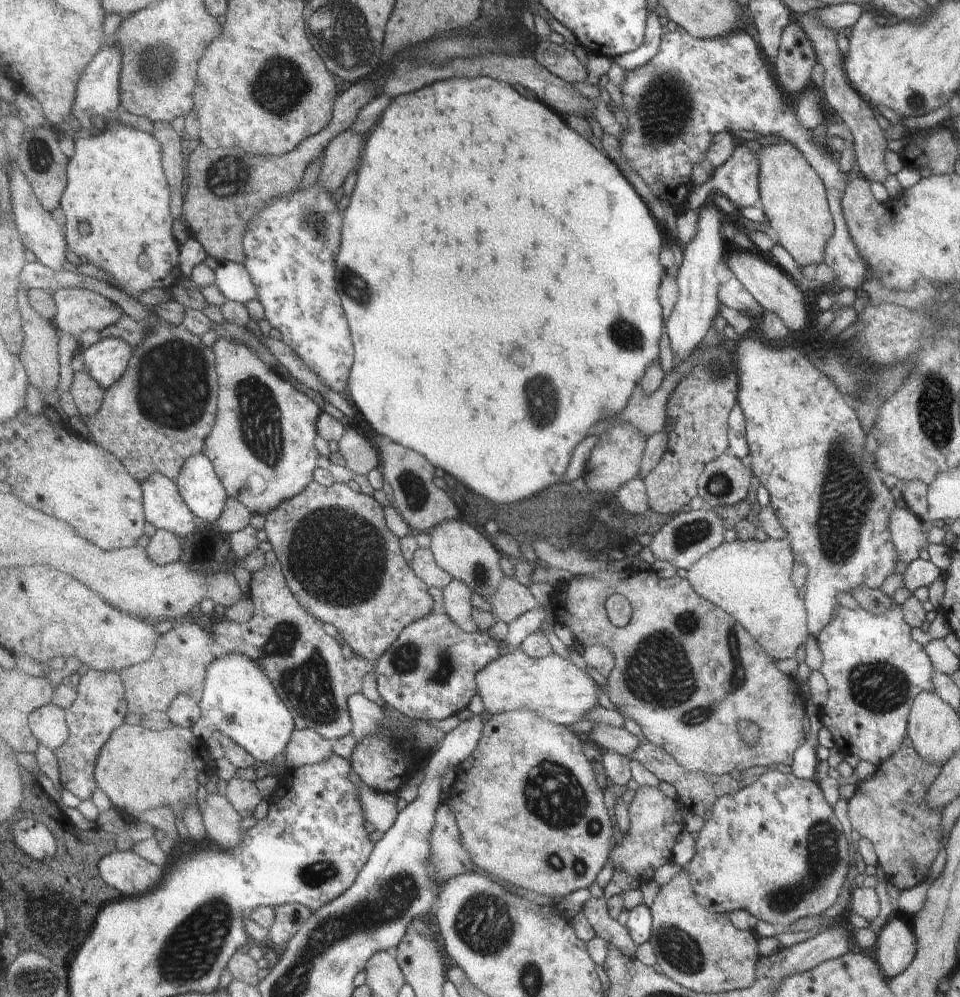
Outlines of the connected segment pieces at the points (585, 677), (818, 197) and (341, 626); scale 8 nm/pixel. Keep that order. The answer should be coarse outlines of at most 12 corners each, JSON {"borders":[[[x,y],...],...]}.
{"borders":[[[521,649],[476,674],[485,710],[568,728],[598,706],[587,672]],[[791,143],[760,146],[758,193],[799,268],[834,224],[821,179]],[[314,480],[263,528],[374,666],[433,612],[383,506]]]}

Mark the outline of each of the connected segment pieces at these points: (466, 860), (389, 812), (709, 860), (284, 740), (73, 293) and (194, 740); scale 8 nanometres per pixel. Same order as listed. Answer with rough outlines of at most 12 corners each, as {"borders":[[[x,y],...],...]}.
{"borders":[[[446,803],[436,814],[432,861],[440,890],[477,870]],[[358,789],[368,822],[386,833],[400,813],[398,795]],[[817,781],[718,798],[687,866],[698,901],[777,930],[849,869]],[[249,655],[208,666],[197,734],[220,732],[256,760],[296,729]],[[97,291],[53,296],[53,323],[76,338],[108,329],[126,315]],[[123,724],[95,780],[129,820],[185,818],[214,769],[190,729]]]}

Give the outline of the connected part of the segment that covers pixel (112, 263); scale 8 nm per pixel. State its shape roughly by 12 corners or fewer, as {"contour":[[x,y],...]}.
{"contour":[[81,131],[69,250],[139,298],[181,275],[162,144]]}

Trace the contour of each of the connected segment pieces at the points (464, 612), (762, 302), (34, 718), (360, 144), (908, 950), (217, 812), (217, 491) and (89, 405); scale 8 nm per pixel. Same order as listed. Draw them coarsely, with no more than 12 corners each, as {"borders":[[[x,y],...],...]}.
{"borders":[[[453,578],[442,591],[447,613],[468,633],[480,630],[473,591]],[[733,250],[727,265],[763,311],[797,332],[805,298],[791,276]],[[52,703],[32,712],[39,744],[55,752],[70,735],[66,709]],[[353,129],[325,150],[321,180],[334,189],[359,168],[367,136]],[[892,917],[871,951],[886,979],[913,958],[909,924]],[[227,796],[201,806],[208,834],[221,849],[242,844],[242,814]],[[189,457],[176,483],[199,521],[229,496],[212,459]],[[89,371],[74,373],[70,390],[81,415],[100,412],[106,389]]]}

